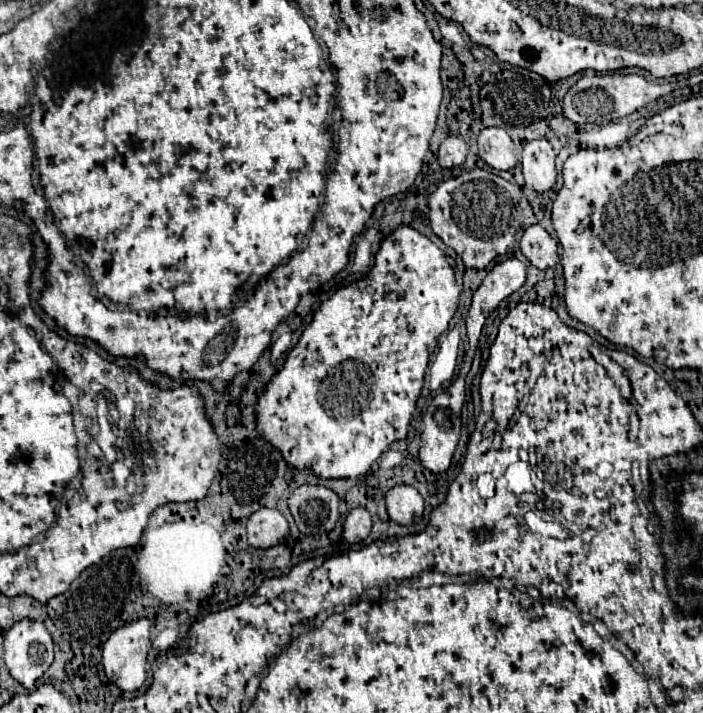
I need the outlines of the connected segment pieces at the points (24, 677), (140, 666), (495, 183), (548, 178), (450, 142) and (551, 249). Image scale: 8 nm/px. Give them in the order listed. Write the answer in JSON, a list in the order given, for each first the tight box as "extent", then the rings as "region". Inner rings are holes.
[{"extent":[4,620,54,690],"region":[[[20,620],[4,636],[4,662],[12,678],[26,690],[34,690],[36,680],[54,660],[50,632],[42,622]]]},{"extent":[102,618,150,692],"region":[[[146,618],[134,620],[122,628],[118,628],[108,642],[104,644],[102,664],[106,670],[106,678],[116,684],[124,692],[136,692],[146,680],[146,654],[150,648],[150,622]]]},{"extent":[430,170,514,268],"region":[[[470,170],[460,174],[458,178],[444,180],[436,192],[430,196],[430,228],[436,236],[442,238],[442,242],[456,250],[456,254],[462,258],[462,262],[468,268],[488,268],[488,264],[508,252],[508,242],[514,238],[514,226],[512,226],[512,210],[514,210],[514,184],[506,182],[504,178],[486,172],[486,170]],[[488,196],[496,196],[494,202],[488,202]]]},{"extent":[522,138,556,192],"region":[[[546,138],[530,140],[522,150],[522,174],[526,186],[536,192],[548,192],[556,184],[556,152]]]},{"extent":[438,136,468,168],"region":[[[448,136],[442,144],[440,144],[440,152],[438,152],[438,164],[442,168],[456,168],[462,166],[468,154],[468,146],[462,138],[458,136]]]},{"extent":[520,224,560,270],"region":[[[532,224],[530,228],[524,230],[520,240],[520,250],[538,270],[556,266],[560,260],[556,240],[552,240],[552,236],[540,224]]]}]

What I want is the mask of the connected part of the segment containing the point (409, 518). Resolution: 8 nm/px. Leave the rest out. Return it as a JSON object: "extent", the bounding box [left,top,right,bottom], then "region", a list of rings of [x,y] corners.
{"extent":[386,486,424,526],"region":[[[394,486],[386,494],[386,508],[392,522],[408,526],[422,520],[424,516],[424,498],[412,486]]]}

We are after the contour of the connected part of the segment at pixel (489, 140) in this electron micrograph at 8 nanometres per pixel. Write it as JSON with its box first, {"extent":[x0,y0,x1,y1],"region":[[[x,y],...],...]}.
{"extent":[478,128,518,170],"region":[[[484,128],[478,136],[478,152],[494,170],[510,170],[518,164],[514,142],[504,128]]]}

